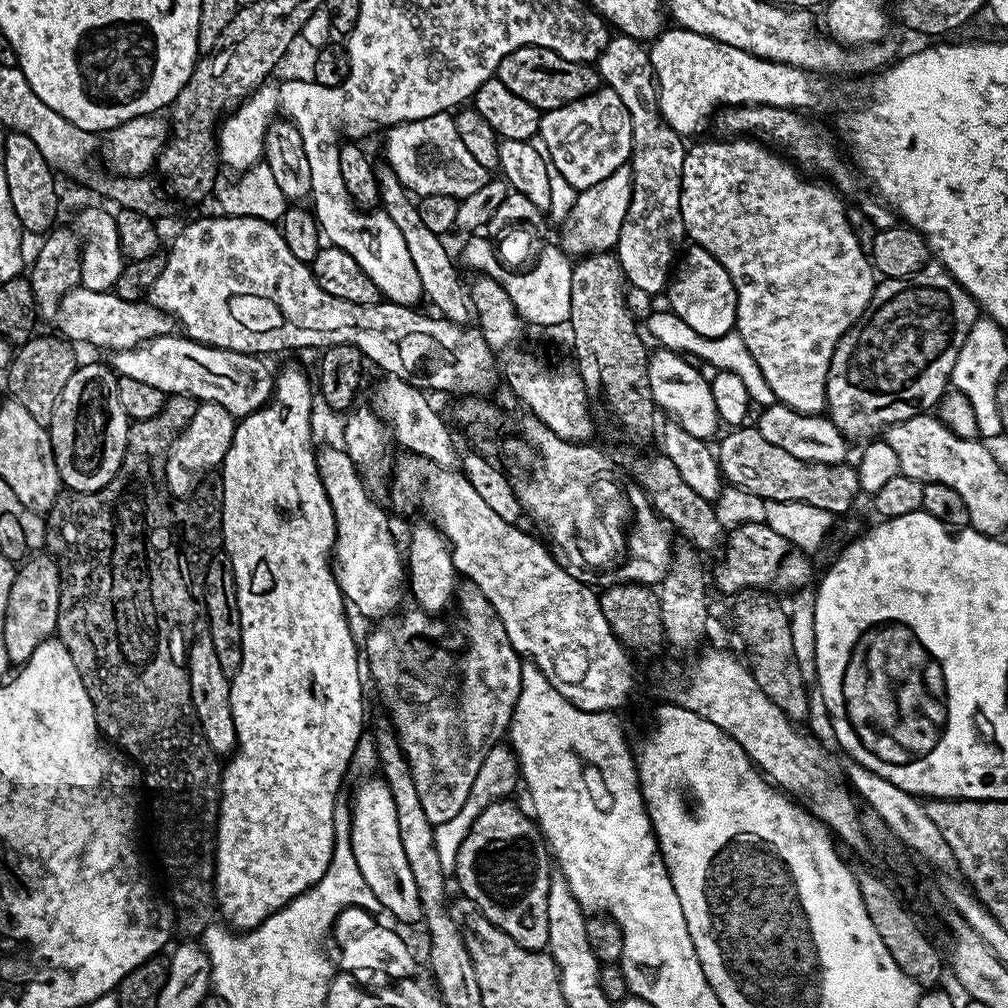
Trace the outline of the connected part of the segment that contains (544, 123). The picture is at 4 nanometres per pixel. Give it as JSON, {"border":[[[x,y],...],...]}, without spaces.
{"border":[[[601,86],[581,100],[575,100],[561,108],[547,109],[540,118],[538,140],[551,167],[556,168],[558,174],[562,174],[566,182],[570,182],[570,186],[578,190],[589,188],[595,186],[597,182],[602,182],[602,178],[610,178],[614,170],[629,163],[632,155],[632,119],[622,98],[618,98],[618,94],[614,94],[612,88]]]}

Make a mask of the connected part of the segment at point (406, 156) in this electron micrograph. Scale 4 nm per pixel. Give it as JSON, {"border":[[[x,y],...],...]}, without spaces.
{"border":[[[443,112],[414,122],[393,124],[383,136],[387,167],[392,168],[398,182],[417,197],[450,195],[462,201],[474,194],[474,190],[482,190],[490,179],[489,169],[479,164],[458,136],[455,115]]]}

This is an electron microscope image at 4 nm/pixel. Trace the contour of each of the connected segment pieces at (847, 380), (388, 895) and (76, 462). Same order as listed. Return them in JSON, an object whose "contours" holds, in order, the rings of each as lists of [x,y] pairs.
{"contours":[[[[930,262],[926,267],[914,274],[908,280],[885,280],[881,279],[872,292],[872,297],[868,303],[868,311],[852,325],[850,331],[838,342],[838,346],[832,355],[830,370],[828,371],[828,381],[826,382],[826,415],[831,420],[839,432],[849,441],[855,442],[859,438],[860,432],[872,432],[875,428],[887,429],[890,424],[904,424],[910,418],[921,414],[928,414],[933,411],[944,399],[950,388],[954,362],[958,362],[958,350],[962,350],[962,342],[966,342],[966,334],[970,334],[970,326],[978,318],[978,305],[959,282],[944,269],[939,262]]],[[[364,778],[360,782],[356,788],[356,805],[350,808],[354,862],[358,862],[362,878],[366,878],[385,913],[388,911],[398,920],[419,925],[423,921],[421,896],[414,874],[410,874],[410,862],[406,862],[406,850],[402,850],[394,794],[390,794],[390,786],[382,778]]],[[[81,363],[76,372],[70,374],[70,382],[66,382],[56,403],[52,422],[47,425],[60,483],[65,489],[74,492],[102,490],[118,475],[120,467],[124,464],[130,421],[126,410],[122,410],[122,402],[118,402],[118,386],[116,385],[118,377],[107,363],[104,364]]]]}

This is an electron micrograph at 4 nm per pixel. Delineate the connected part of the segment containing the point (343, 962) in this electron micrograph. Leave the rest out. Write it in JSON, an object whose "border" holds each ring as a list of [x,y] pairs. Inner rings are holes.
{"border":[[[350,907],[333,924],[332,940],[338,948],[337,965],[341,971],[353,974],[361,968],[374,970],[380,976],[396,978],[398,982],[411,979],[417,970],[415,954],[403,938],[390,927],[378,922],[373,913],[364,908]],[[341,966],[341,968],[340,968]]]}

